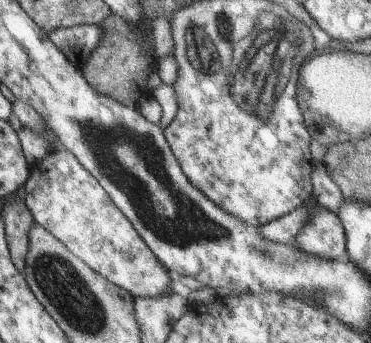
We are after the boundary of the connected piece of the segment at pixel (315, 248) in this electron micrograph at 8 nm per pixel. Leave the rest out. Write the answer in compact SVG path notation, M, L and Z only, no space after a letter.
M310 196L302 204L309 212L304 230L296 240L300 246L322 259L344 260L348 258L348 237L337 213L332 213Z

